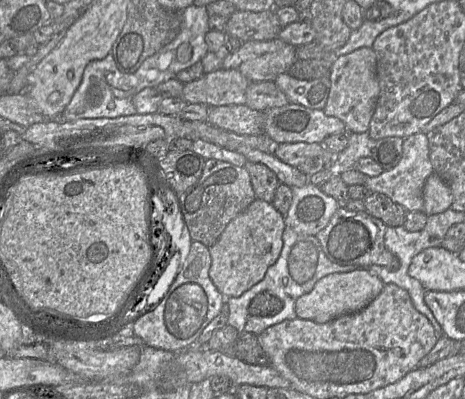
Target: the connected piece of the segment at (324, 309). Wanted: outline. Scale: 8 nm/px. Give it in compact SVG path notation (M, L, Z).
M356 269L346 273L332 273L316 282L313 289L295 302L298 318L316 323L326 323L343 314L352 313L365 308L383 290L382 280L370 273L368 269Z

